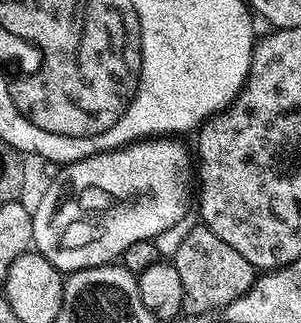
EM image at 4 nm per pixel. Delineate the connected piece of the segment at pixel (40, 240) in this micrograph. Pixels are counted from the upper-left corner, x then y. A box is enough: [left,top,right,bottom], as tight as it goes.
[32,139,194,272]

